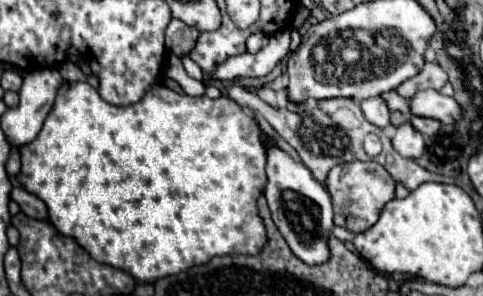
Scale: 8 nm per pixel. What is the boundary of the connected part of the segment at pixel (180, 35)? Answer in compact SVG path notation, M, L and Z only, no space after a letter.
M172 20L166 28L166 48L176 56L184 56L194 48L198 36L200 32L196 28L186 26L180 20Z

